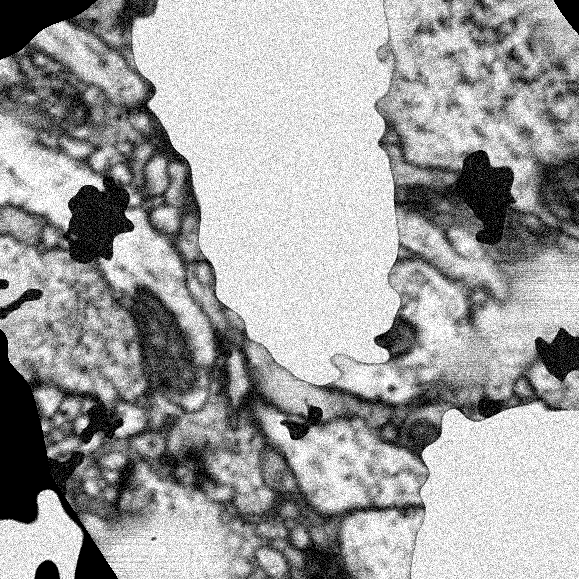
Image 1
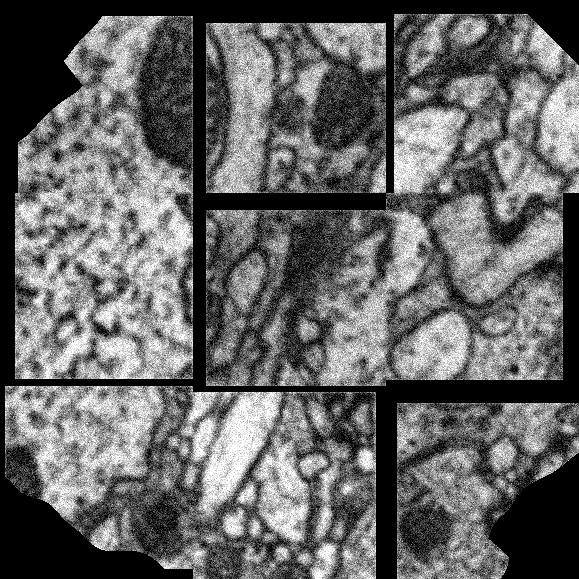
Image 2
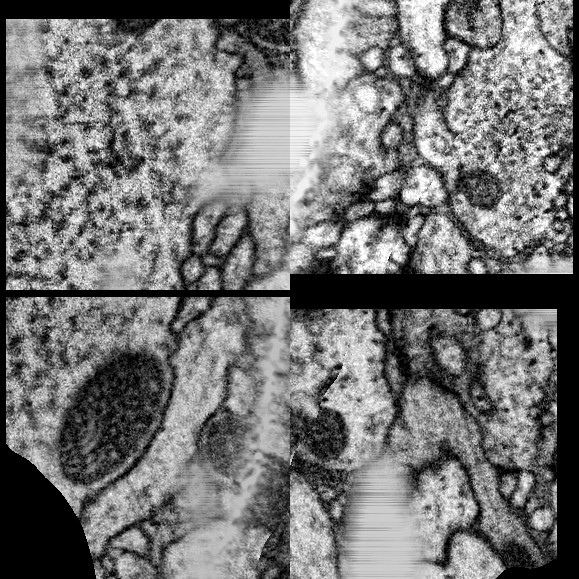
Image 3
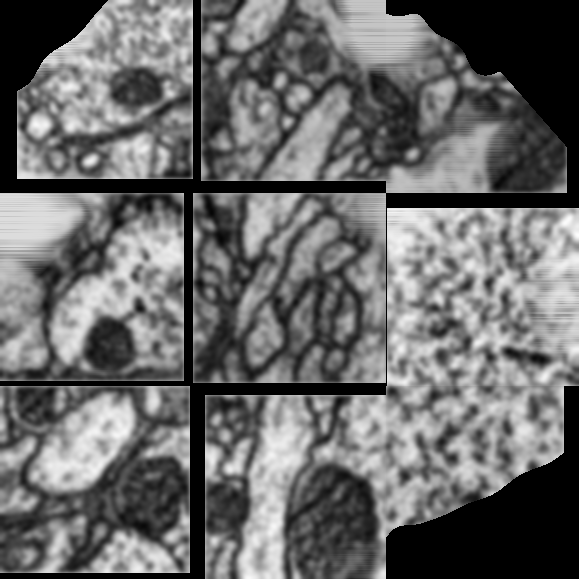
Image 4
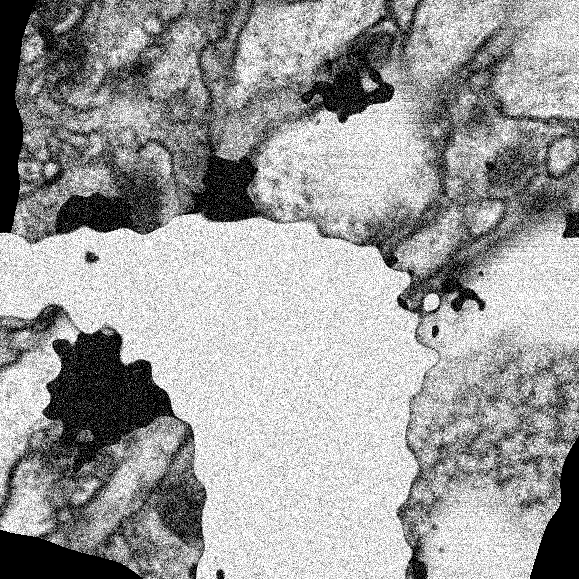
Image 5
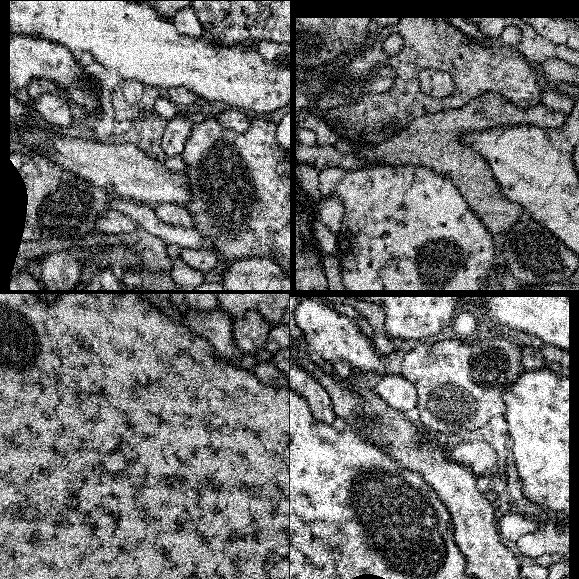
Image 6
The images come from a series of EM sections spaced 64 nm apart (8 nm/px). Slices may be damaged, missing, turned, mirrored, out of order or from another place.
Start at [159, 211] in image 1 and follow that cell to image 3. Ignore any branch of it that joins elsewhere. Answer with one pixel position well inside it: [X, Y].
[390, 137]

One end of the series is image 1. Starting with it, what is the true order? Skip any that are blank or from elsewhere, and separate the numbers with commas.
1, 5, 6, 3, 4, 2

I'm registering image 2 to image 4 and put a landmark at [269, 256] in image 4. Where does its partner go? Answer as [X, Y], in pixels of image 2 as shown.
[272, 379]

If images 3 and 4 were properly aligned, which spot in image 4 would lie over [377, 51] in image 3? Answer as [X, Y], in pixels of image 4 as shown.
[277, 67]

